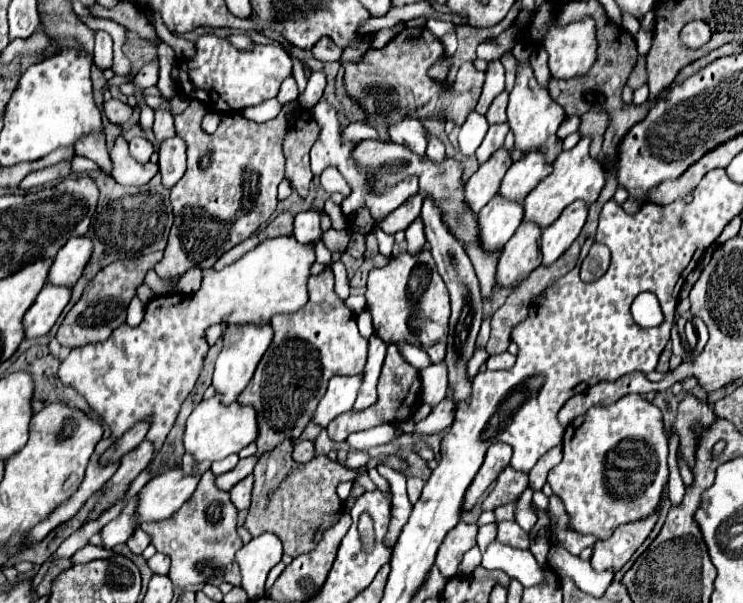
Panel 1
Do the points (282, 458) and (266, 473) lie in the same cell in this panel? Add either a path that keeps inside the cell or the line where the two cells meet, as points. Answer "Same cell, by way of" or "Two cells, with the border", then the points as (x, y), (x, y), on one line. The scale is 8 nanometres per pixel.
Same cell, by way of (274, 466)

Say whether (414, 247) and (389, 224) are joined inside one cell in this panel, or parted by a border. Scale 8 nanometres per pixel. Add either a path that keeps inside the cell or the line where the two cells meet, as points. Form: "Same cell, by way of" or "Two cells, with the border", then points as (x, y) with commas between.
Two cells, with the border (405, 232), (405, 230), (416, 219), (420, 218)

